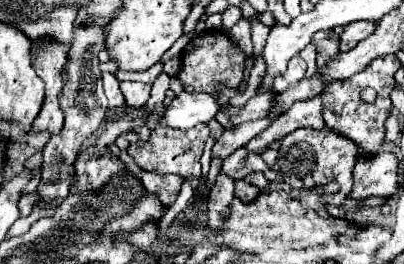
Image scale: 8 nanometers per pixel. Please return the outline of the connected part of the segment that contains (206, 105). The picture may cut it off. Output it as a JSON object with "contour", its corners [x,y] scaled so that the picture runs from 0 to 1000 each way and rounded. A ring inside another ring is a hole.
{"contour":[[[450,345],[436,375],[406,405],[396,473],[431,489],[470,489],[490,466],[515,466],[540,428],[540,383],[525,360]]]}

